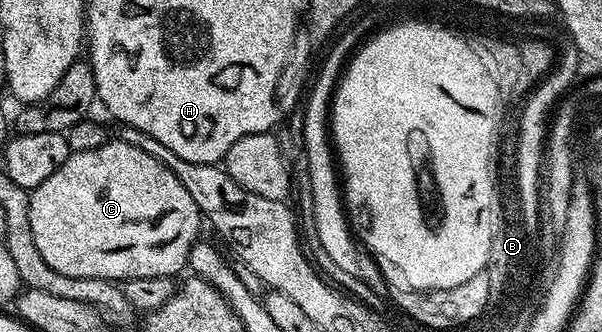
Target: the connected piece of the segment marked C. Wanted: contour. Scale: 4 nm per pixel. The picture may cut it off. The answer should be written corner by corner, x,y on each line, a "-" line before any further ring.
121,138
108,139
107,143
97,146
96,149
72,152
71,157
60,168
53,170
53,174
49,174
49,178
45,178
45,182
41,182
41,186
30,189
30,193
29,230
33,230
33,243
37,245
37,251
41,253
41,258
45,258
45,262
49,266
53,266
53,270
57,270
57,274
69,274
69,278
101,278
116,282
137,279
138,277
166,276
175,278
182,268
188,267
189,250
201,236
201,232
199,232
199,224
201,225
199,207
197,202
193,202
189,190
185,190
185,186
181,186
181,182
177,182
177,174
173,174
173,170
166,168
153,154
145,154
145,150
125,142

